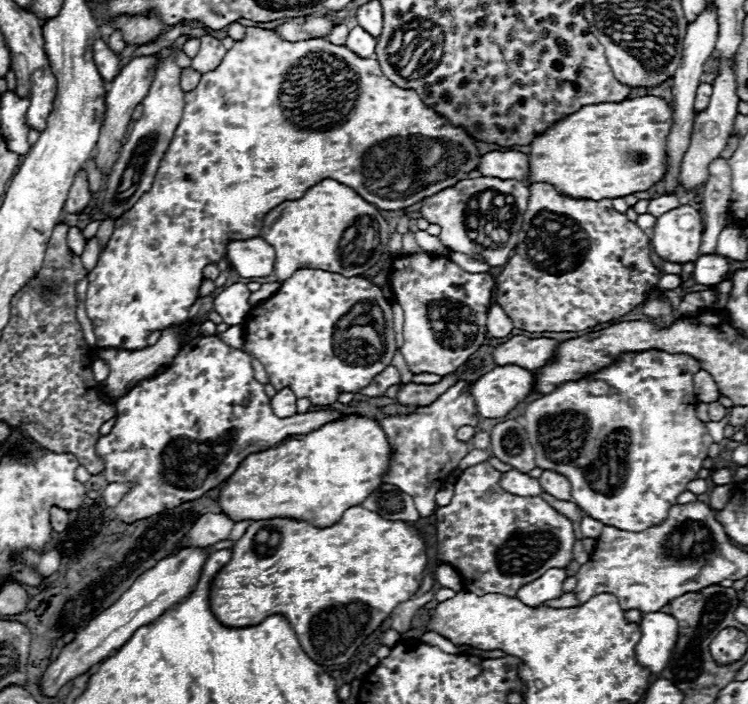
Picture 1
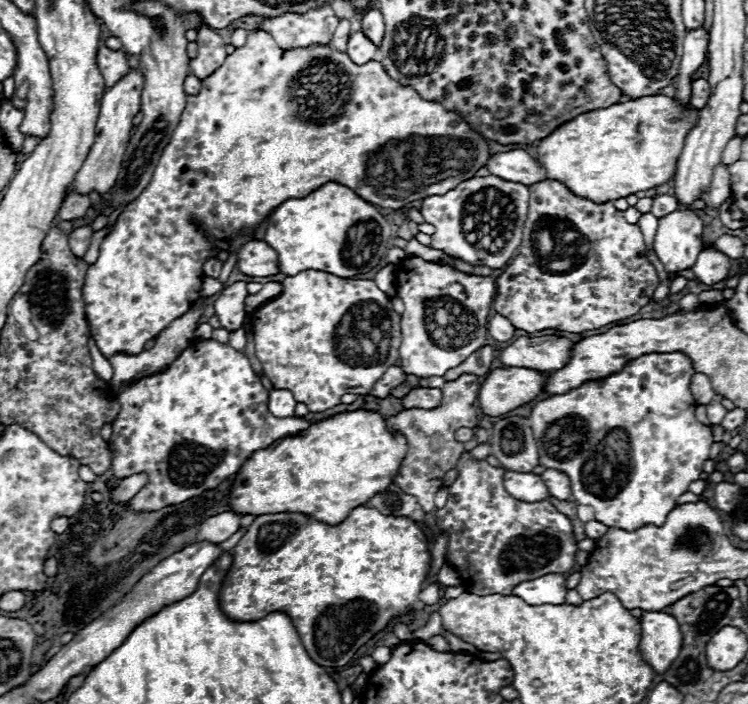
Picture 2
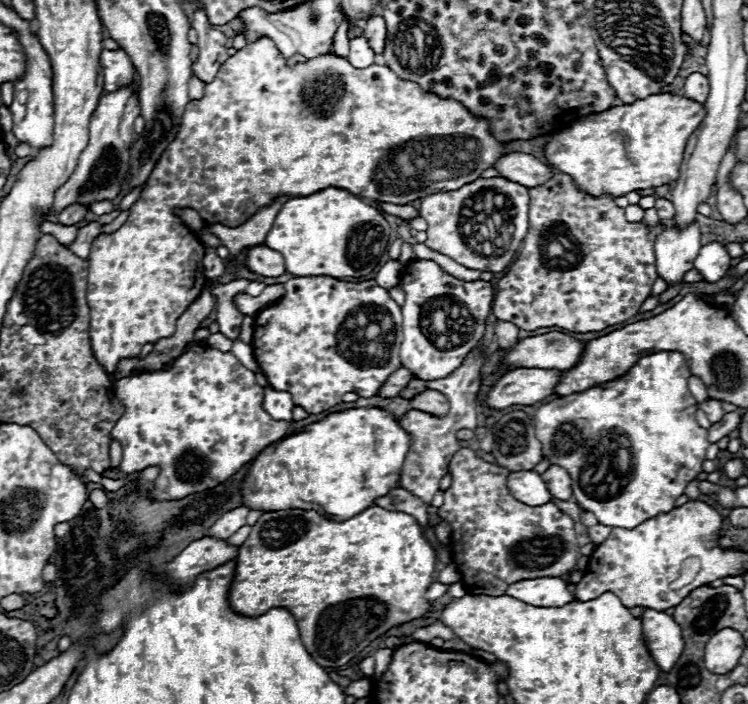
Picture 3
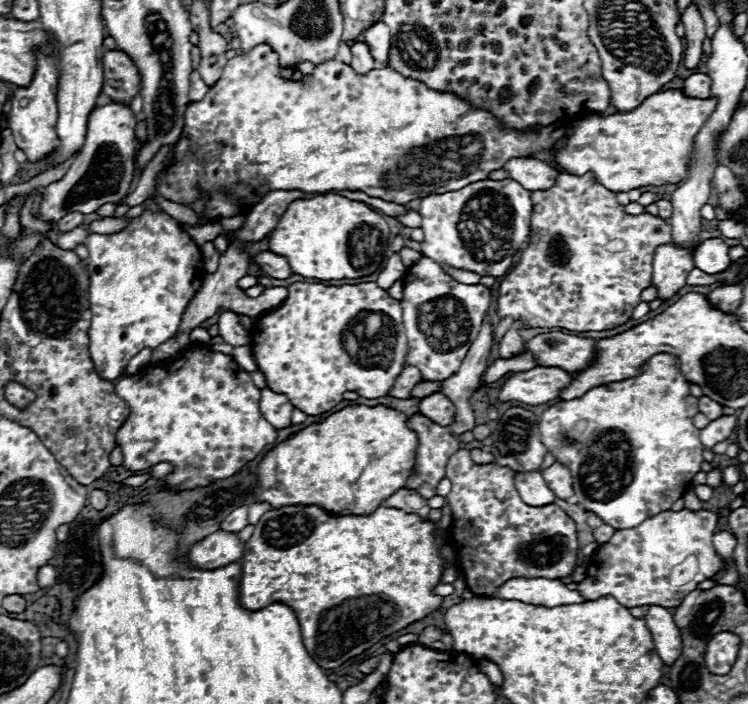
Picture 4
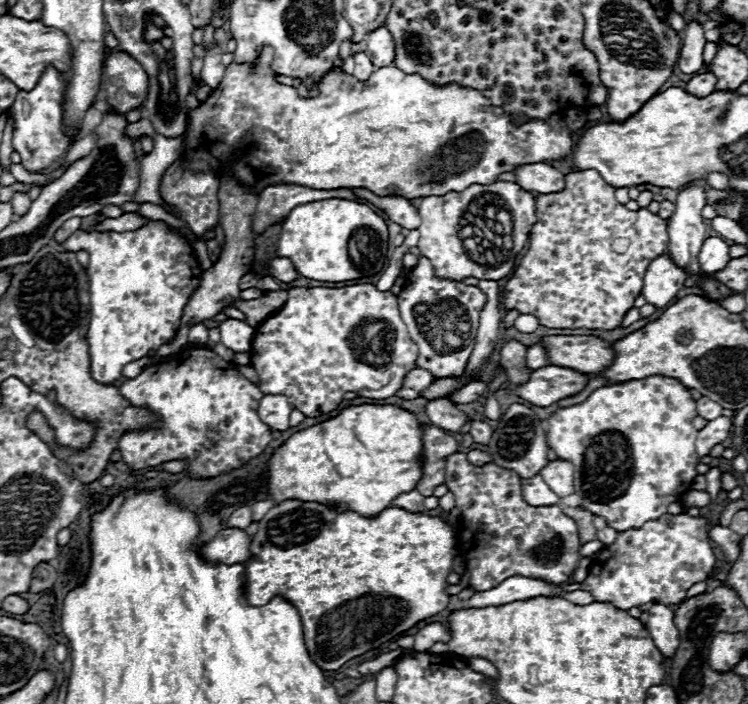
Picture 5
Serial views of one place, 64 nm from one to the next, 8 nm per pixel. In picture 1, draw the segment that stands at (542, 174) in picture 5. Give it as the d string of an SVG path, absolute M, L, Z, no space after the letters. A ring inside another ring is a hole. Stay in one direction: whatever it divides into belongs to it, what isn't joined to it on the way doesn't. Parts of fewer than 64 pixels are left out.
M518 150L488 152L488 154L482 156L482 162L480 162L478 170L482 172L482 176L530 182L528 156L524 152L518 152Z

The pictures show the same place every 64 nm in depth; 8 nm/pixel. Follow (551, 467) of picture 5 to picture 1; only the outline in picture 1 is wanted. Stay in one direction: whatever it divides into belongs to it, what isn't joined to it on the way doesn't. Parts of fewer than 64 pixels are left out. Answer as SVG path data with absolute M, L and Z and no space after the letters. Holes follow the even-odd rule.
M544 472L540 476L540 486L544 488L546 494L550 494L558 500L572 500L570 482L566 480L566 476L562 476L558 472Z

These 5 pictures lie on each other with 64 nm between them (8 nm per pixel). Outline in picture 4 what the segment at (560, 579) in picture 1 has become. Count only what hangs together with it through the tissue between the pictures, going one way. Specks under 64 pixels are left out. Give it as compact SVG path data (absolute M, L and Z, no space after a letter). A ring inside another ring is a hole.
M512 578L498 588L500 600L520 600L526 604L582 604L586 602L576 590L568 590L560 580L548 578Z

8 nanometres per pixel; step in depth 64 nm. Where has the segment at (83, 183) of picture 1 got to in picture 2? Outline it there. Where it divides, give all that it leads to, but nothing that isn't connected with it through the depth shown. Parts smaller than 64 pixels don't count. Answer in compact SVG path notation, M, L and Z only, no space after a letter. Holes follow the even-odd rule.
M72 194L62 208L58 210L58 220L76 220L82 218L90 208L90 200L88 196L80 196L80 194Z

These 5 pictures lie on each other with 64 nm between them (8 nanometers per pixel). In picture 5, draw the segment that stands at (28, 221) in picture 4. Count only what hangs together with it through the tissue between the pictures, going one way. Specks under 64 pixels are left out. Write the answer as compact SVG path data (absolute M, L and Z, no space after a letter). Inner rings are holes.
M16 192L14 196L12 196L12 206L14 206L14 212L18 217L24 216L26 212L30 208L30 198L28 198L28 194L22 194L22 192ZM18 206L18 208L16 208Z

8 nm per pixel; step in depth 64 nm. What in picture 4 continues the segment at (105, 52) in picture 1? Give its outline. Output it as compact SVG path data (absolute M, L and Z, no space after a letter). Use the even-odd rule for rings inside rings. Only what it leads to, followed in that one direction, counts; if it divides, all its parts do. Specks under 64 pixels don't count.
M108 50L102 58L102 64L104 64L104 78L106 78L102 92L108 94L112 100L130 106L134 96L140 92L138 68L134 68L130 56L126 56L126 52L122 50Z

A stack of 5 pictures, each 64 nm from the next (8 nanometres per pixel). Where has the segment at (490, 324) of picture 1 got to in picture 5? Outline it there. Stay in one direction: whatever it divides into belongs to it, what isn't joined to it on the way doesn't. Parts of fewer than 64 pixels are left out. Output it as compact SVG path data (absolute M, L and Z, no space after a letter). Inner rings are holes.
M506 342L500 350L500 364L506 368L508 382L512 386L522 384L530 378L530 368L526 368L526 346L520 342Z

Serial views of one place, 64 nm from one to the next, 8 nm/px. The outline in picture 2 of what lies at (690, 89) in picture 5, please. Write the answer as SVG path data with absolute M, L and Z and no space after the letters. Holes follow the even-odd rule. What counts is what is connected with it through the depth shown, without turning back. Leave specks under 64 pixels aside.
M694 78L692 80L692 98L690 98L690 104L694 108L704 108L708 96L710 96L710 84L704 78Z

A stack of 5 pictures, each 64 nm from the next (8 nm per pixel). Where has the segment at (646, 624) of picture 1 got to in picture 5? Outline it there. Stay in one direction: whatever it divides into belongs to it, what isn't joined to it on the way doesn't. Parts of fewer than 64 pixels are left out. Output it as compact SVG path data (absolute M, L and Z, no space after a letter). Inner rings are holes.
M654 604L650 608L650 618L648 618L648 632L656 644L656 648L668 658L674 656L680 638L678 638L678 628L674 624L674 612L666 604Z

